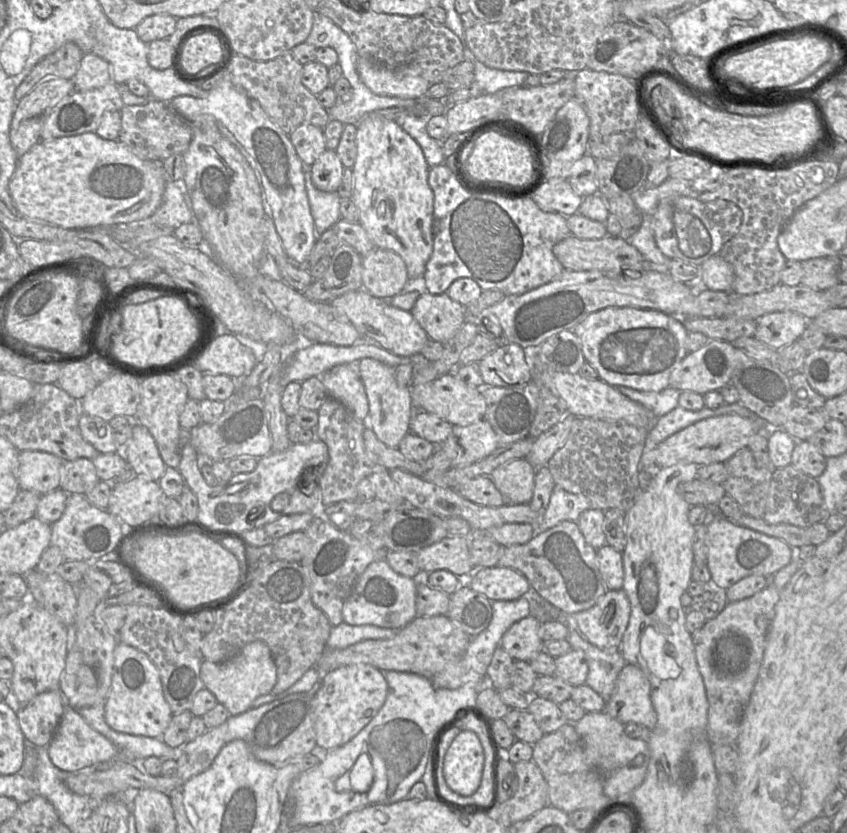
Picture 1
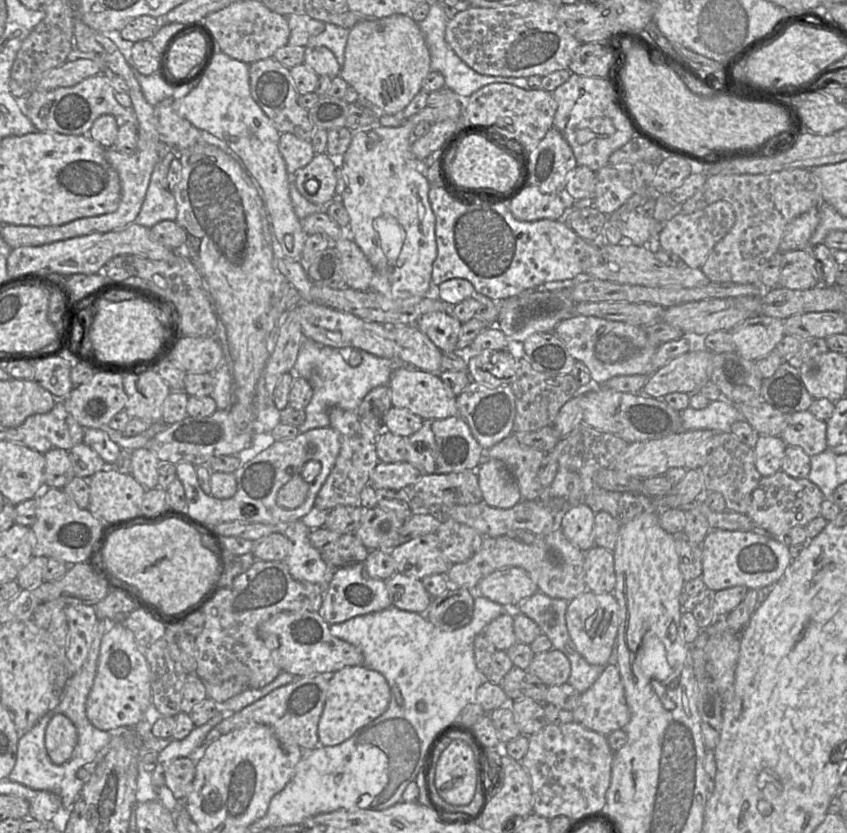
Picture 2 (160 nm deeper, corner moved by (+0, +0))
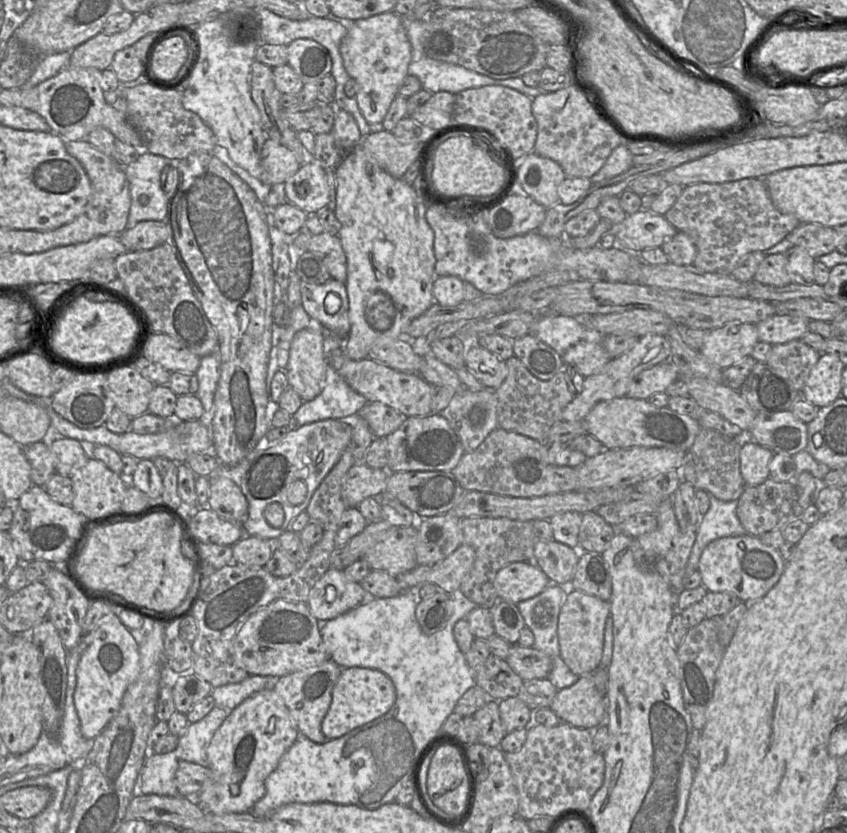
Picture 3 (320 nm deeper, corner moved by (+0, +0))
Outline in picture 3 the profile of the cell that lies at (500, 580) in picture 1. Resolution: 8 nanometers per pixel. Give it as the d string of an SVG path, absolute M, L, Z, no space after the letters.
M534 562L510 563L495 578L500 600L514 604L537 596L549 584L549 578Z

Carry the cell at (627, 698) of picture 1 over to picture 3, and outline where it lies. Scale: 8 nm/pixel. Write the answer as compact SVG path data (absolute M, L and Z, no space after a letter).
M591 673L558 690L549 707L560 722L592 731L605 724L607 718L607 697L598 690Z

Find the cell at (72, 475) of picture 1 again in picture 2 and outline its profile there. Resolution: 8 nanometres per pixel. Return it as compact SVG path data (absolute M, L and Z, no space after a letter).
M53 448L44 456L44 484L50 488L63 489L75 477L69 450Z

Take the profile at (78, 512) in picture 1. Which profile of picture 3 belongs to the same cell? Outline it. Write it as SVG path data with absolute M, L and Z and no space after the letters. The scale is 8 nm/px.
M32 485L17 502L6 502L4 506L13 507L14 516L8 533L20 561L43 560L59 570L60 563L78 535L80 523L85 516L75 512L71 506L55 502L41 486L37 485Z

